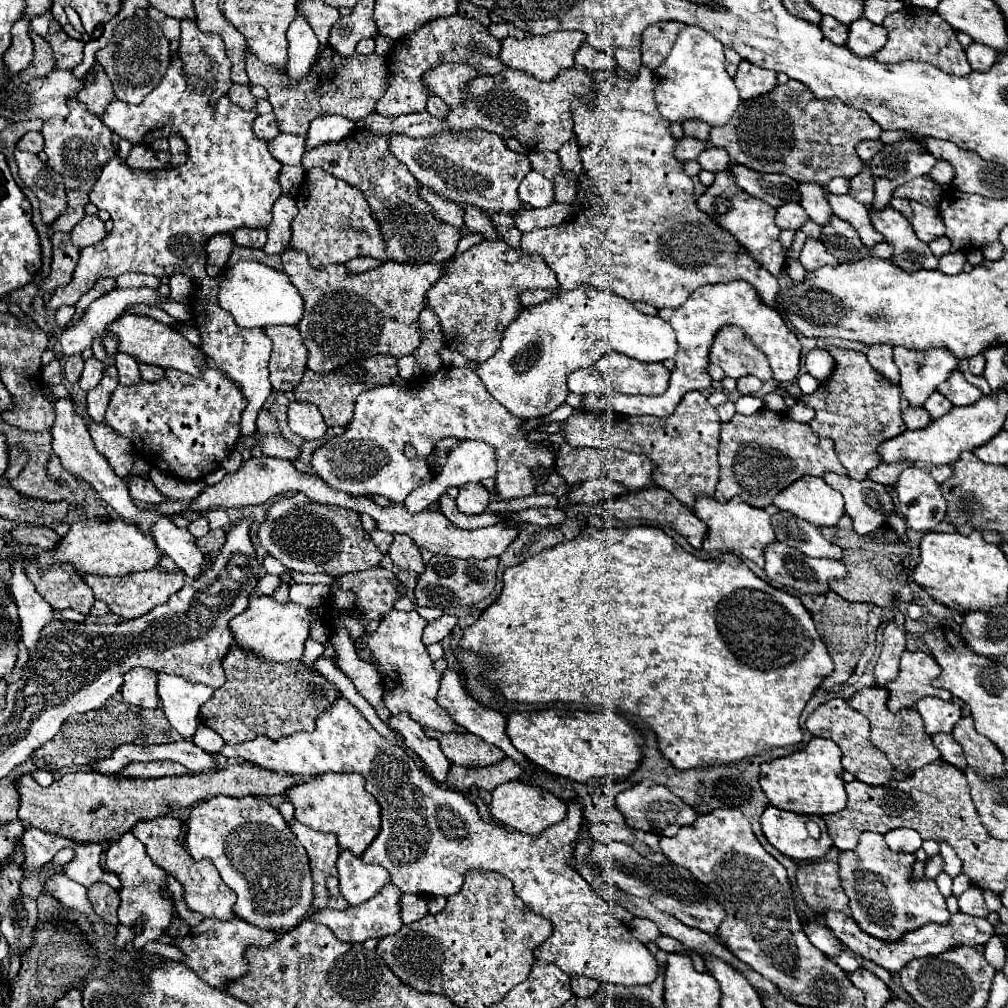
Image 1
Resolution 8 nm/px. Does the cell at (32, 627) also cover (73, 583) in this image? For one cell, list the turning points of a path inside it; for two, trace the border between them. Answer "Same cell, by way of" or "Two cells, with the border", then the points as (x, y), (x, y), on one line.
Two cells, with the border (23, 556), (24, 571), (27, 578), (35, 585), (42, 599), (45, 599), (51, 605), (51, 608), (58, 613)

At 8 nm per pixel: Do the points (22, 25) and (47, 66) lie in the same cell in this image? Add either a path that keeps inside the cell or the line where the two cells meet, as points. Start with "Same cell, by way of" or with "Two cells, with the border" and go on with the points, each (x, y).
Two cells, with the border (19, 78), (19, 74), (23, 70), (26, 70), (26, 67), (29, 67), (30, 63), (33, 61), (34, 46), (30, 37), (31, 30)

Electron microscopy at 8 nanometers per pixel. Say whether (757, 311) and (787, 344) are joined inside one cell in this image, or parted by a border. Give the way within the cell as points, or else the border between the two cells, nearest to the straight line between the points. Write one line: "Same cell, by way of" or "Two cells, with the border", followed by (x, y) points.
Same cell, by way of (772, 330)

